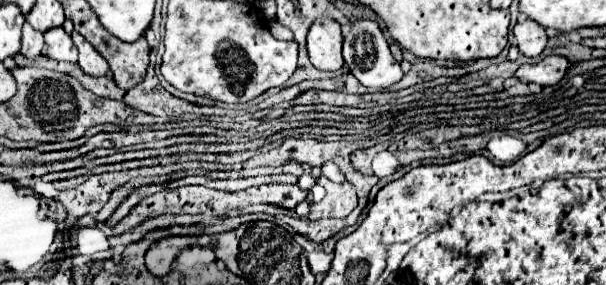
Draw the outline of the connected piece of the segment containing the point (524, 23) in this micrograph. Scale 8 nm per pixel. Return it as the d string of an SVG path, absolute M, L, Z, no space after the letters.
M522 19L516 27L514 27L514 37L518 43L518 49L522 55L526 57L538 57L548 41L546 29L540 27L536 21L532 19Z

